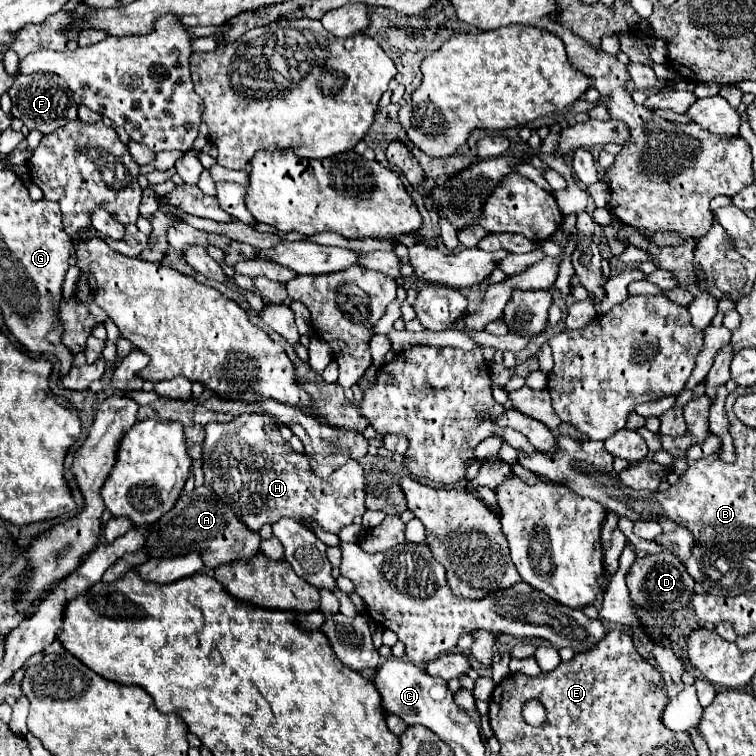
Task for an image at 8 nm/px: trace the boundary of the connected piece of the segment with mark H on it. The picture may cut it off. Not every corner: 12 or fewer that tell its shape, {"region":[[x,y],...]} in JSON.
{"region":[[270,415],[204,425],[204,483],[250,529],[338,533],[364,471],[316,479]]}

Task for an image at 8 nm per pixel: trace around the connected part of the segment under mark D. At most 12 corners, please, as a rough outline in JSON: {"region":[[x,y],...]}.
{"region":[[672,553],[636,559],[626,575],[632,601],[678,611],[694,579]]}

